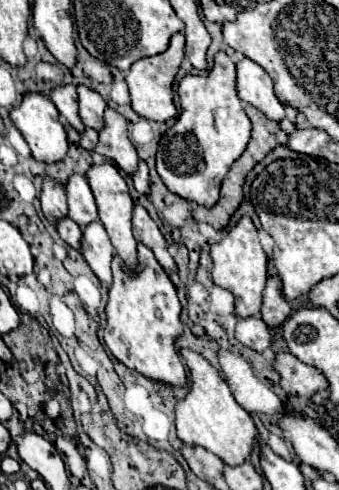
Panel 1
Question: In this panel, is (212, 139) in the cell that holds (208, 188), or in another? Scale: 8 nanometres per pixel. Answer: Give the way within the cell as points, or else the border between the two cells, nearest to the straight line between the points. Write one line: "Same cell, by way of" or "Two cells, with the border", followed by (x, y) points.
Same cell, by way of (211, 164)

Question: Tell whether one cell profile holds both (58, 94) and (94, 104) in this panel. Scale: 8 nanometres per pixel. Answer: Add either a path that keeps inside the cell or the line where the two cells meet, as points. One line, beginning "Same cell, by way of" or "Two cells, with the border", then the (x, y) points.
Two cells, with the border (77, 86), (77, 106), (80, 112), (81, 122), (84, 122), (87, 128)

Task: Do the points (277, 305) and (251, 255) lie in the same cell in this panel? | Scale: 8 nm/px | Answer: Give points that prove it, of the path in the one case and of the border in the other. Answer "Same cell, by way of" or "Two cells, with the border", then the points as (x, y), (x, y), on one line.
Two cells, with the border (261, 316), (264, 289), (269, 278)

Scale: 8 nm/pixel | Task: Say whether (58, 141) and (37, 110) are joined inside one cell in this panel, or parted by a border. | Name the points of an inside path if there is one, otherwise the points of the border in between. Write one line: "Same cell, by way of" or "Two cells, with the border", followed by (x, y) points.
Same cell, by way of (44, 129)

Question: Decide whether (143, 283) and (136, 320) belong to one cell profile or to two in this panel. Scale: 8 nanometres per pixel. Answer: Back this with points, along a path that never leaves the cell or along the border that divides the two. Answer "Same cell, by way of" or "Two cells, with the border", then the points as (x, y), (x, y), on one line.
Same cell, by way of (134, 302)

